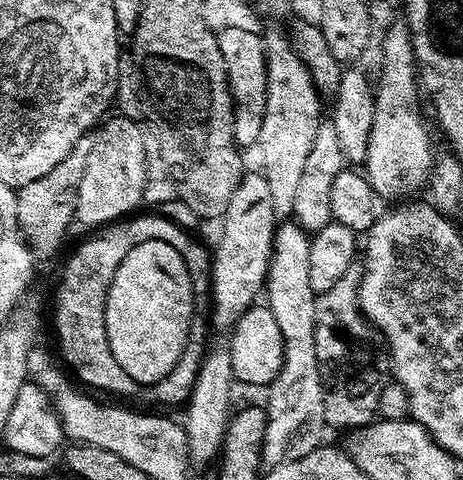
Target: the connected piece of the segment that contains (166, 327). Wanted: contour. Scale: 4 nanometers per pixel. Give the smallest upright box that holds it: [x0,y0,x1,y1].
[105,241,192,386]

